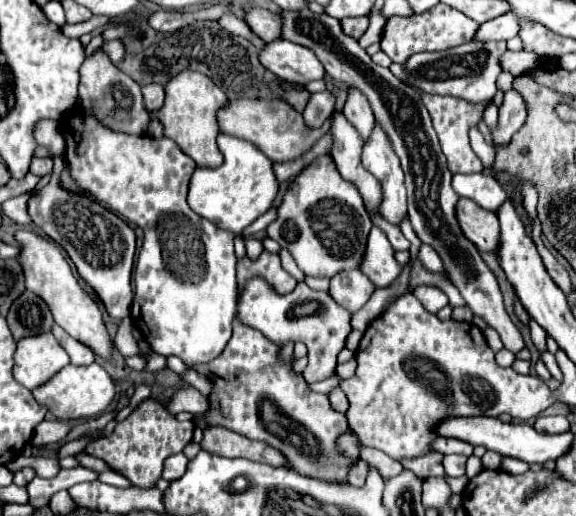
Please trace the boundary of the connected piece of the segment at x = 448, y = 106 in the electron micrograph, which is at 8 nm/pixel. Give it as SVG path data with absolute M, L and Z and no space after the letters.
M420 93L426 109L430 111L430 117L434 121L434 129L438 133L438 139L440 139L440 145L442 145L442 151L448 159L448 169L452 173L480 173L484 171L484 165L482 161L478 161L476 153L472 151L470 147L470 141L468 141L468 129L472 125L478 125L478 121L482 119L482 113L486 109L486 105L472 105L464 99L458 99L458 97L442 97L442 95L426 95L426 93Z

